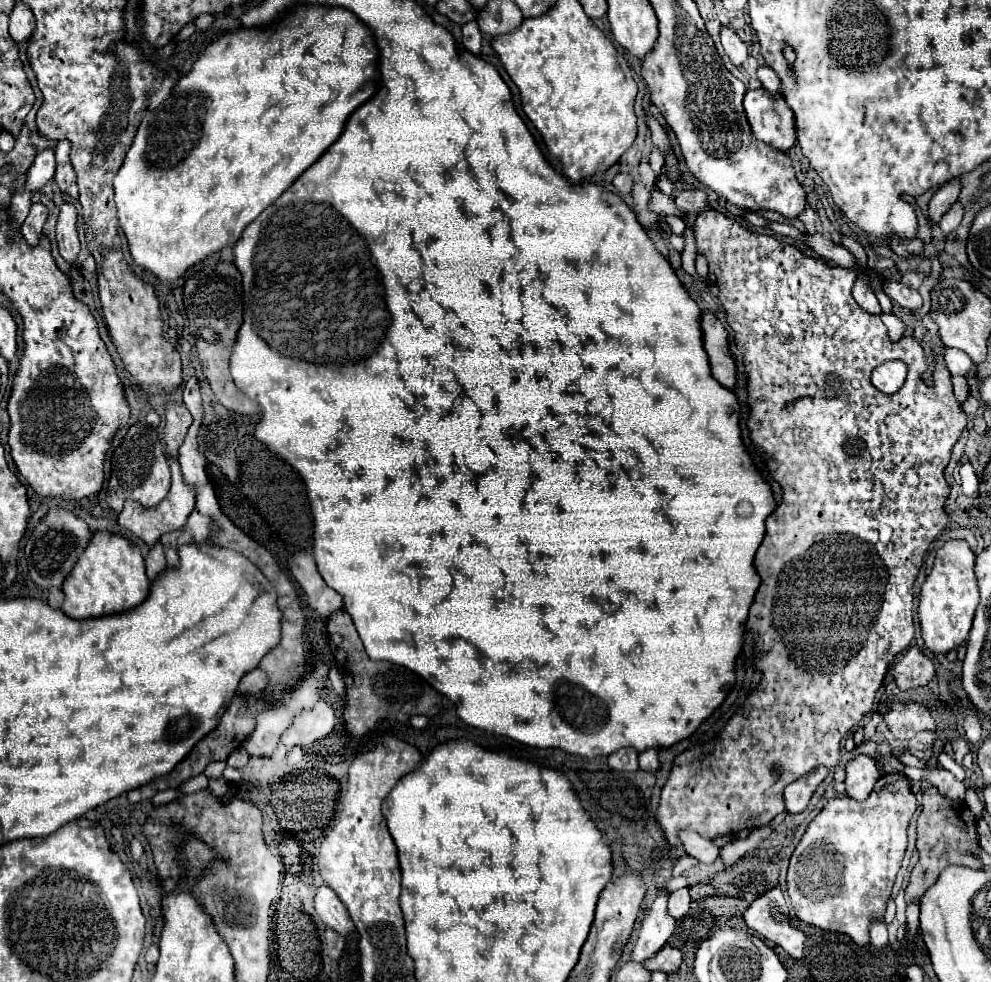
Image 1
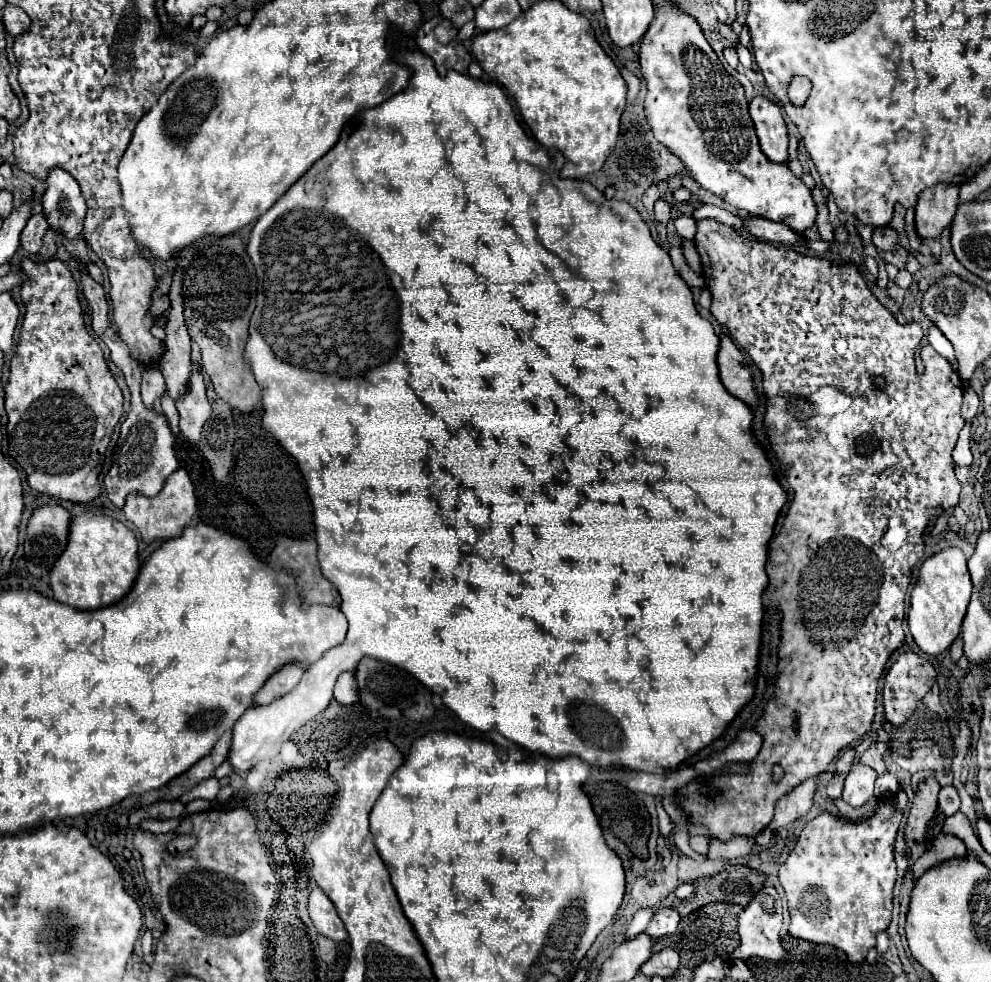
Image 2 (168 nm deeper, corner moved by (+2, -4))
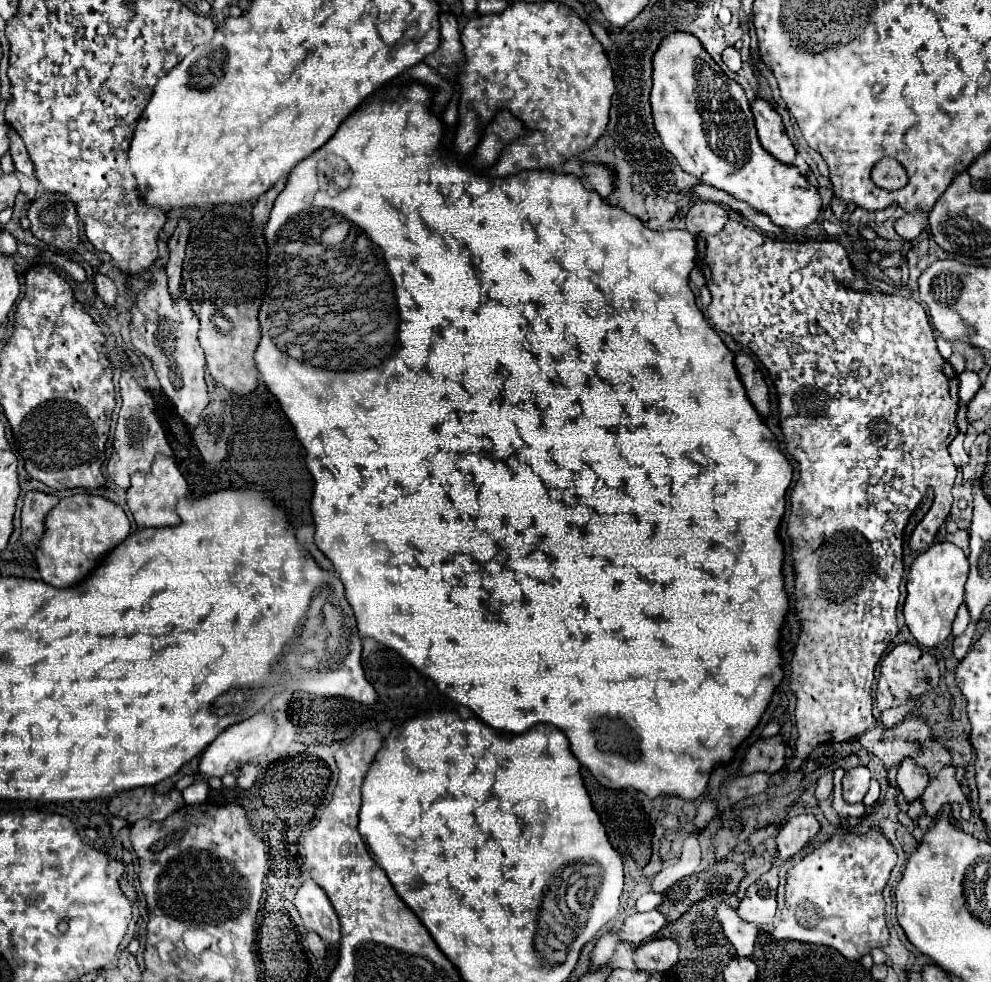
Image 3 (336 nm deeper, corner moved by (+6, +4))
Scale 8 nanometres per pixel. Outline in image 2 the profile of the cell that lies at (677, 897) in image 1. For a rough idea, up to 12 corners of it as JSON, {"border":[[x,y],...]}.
{"border":[[656,910],[646,930],[652,938],[674,934],[680,914]]}

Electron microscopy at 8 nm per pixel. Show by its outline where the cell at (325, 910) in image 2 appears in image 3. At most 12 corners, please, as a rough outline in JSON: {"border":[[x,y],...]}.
{"border":[[314,880],[298,888],[304,926],[324,942],[340,940],[340,924]]}

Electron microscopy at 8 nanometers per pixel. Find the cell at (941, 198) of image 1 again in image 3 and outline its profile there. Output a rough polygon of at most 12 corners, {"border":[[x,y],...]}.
{"border":[[928,212],[904,214],[894,228],[900,238],[916,240],[928,226]]}

